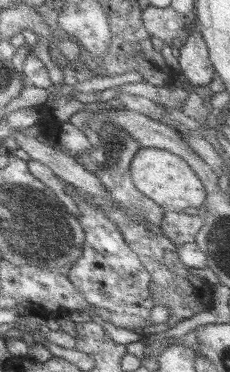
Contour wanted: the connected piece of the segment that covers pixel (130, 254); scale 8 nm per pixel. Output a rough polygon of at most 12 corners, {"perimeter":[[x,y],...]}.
{"perimeter":[[69,184],[84,239],[68,280],[102,321],[150,326],[151,280]]}

